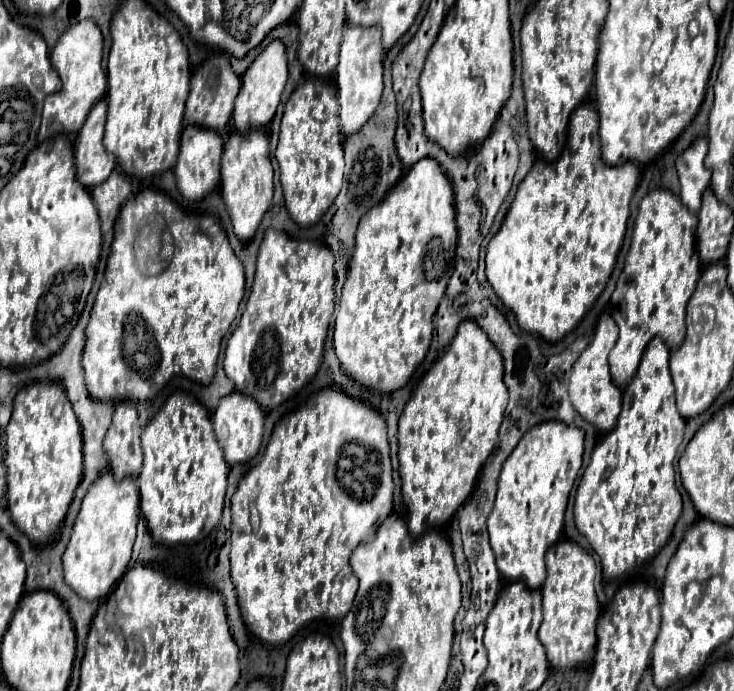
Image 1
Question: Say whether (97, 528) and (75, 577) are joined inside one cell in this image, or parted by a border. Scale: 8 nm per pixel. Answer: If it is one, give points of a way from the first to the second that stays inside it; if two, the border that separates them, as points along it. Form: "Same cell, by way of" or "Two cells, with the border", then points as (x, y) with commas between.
Same cell, by way of (84, 552)

